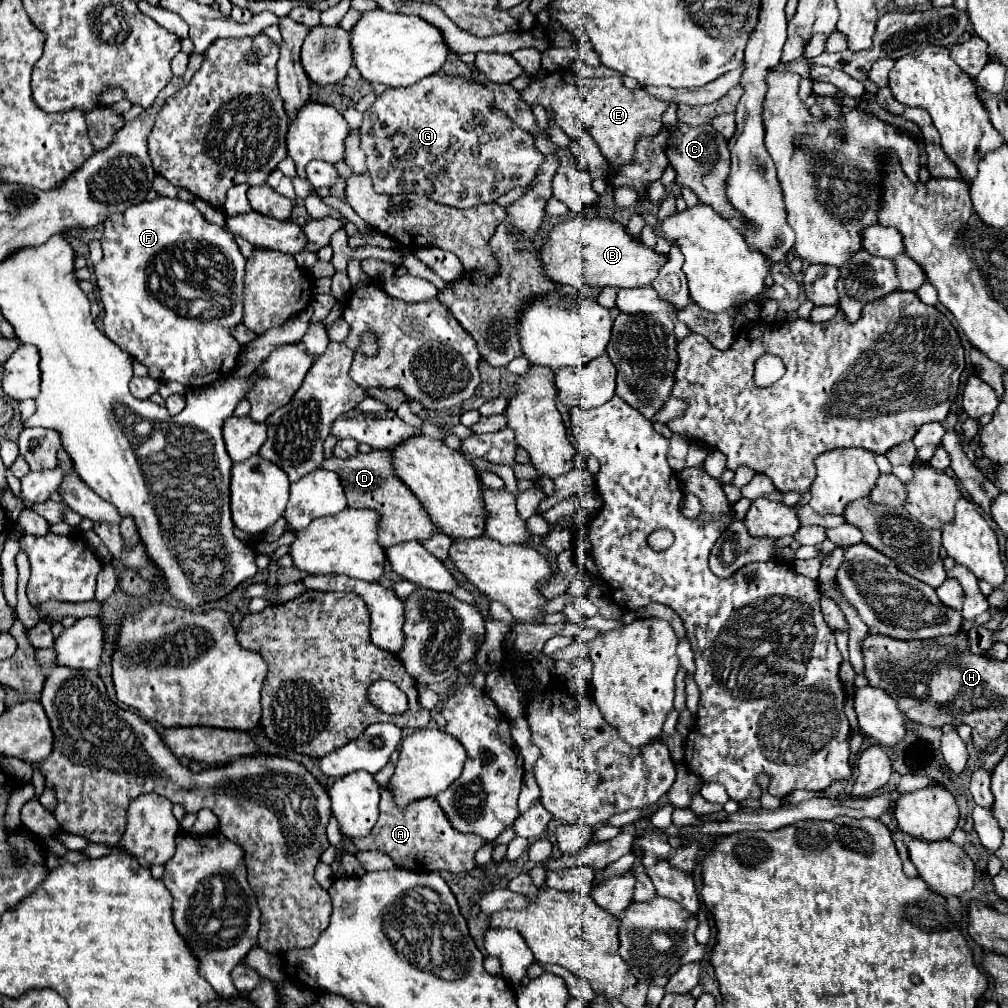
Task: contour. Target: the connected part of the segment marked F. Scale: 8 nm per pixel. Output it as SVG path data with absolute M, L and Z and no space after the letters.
M156 198L152 202L140 202L132 208L128 208L126 212L116 212L112 216L106 218L104 222L104 234L102 234L102 260L94 264L94 274L96 274L96 284L100 286L100 300L104 304L104 334L122 350L126 350L132 358L136 358L138 362L142 362L148 370L150 376L158 382L180 382L184 386L208 386L216 380L222 380L224 376L230 376L232 370L236 368L236 360L238 360L238 352L240 352L240 344L230 336L230 330L242 322L242 290L244 290L244 266L246 266L246 258L240 254L236 240L232 238L232 234L228 234L228 230L224 230L218 224L208 222L192 202L184 202L184 200L174 200L174 198Z

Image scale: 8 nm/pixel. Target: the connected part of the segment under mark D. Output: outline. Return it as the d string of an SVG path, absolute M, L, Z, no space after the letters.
M372 450L370 454L356 454L352 458L326 458L322 462L324 470L332 470L340 476L340 482L346 490L346 498L350 508L370 508L380 514L378 522L378 544L388 548L400 542L416 540L422 542L438 532L438 528L432 524L432 520L426 516L426 510L420 506L418 498L402 486L402 482L392 472L392 454L388 450Z

